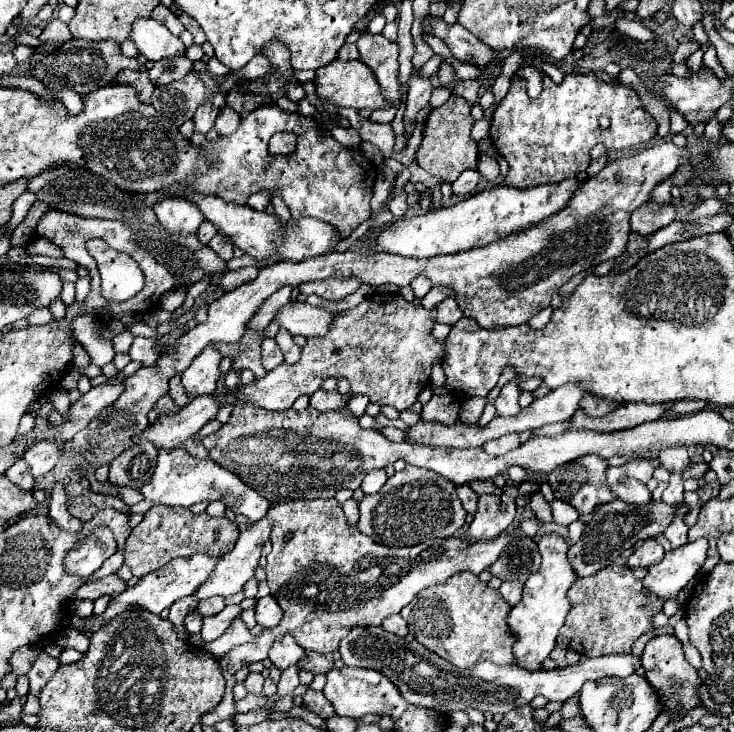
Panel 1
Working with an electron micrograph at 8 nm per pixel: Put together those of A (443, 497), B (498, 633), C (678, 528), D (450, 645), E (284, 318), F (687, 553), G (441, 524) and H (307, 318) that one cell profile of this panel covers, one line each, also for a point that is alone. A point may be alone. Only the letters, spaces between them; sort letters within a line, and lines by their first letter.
A G
B D
C
E H
F

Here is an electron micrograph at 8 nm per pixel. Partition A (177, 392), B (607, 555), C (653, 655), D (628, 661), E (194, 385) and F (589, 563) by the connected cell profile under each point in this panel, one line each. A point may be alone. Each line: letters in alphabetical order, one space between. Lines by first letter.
A
B F
C
D
E

